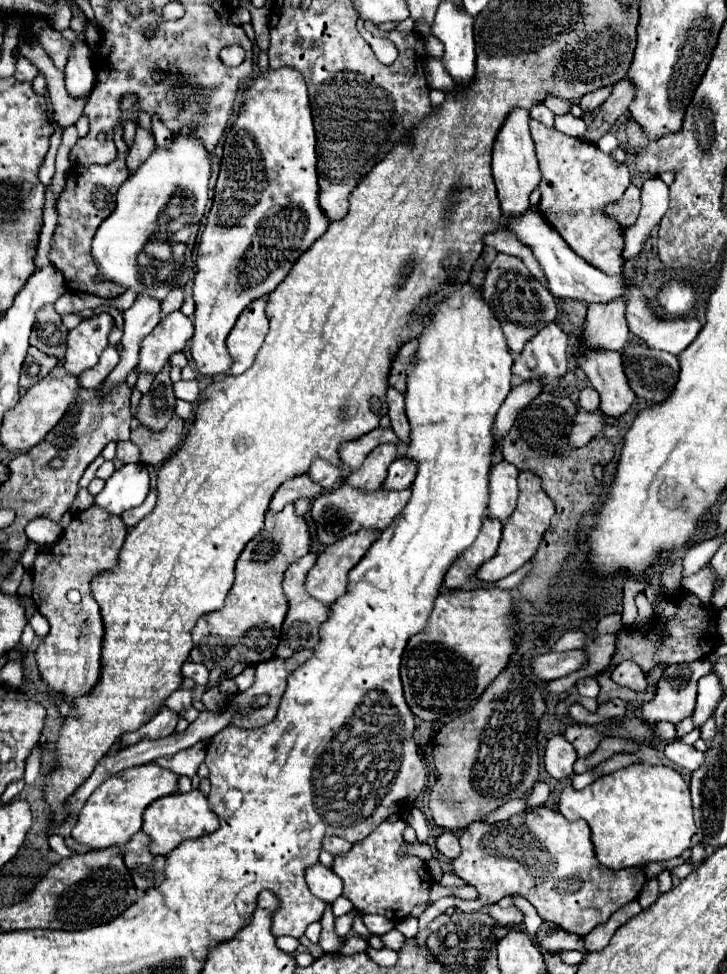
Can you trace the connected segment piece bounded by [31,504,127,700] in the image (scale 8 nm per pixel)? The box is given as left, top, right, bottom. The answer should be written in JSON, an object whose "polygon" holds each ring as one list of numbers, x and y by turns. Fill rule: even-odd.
{"polygon":[[97,504,89,506,83,512,77,512,75,518,71,520,69,528,63,530,63,534,59,536,57,542,53,542,51,546,41,546,31,570,31,578,33,578,33,600,39,608,39,612,49,620,49,634,41,640,39,648,37,648,37,668,39,674,43,678,43,682,53,690,63,694,65,698,73,700,79,696,85,696,89,690,95,688,97,680,99,680,99,670,101,670,101,638,103,638,103,622,101,622,101,614,99,614,99,606,93,600,91,594,91,578,107,568,113,568,117,564,117,554,125,542,127,536,127,526,121,520,121,516,109,516,109,512,105,512,103,508,97,508],[69,590,79,590,83,600,81,604,71,604,67,600,67,592]]}

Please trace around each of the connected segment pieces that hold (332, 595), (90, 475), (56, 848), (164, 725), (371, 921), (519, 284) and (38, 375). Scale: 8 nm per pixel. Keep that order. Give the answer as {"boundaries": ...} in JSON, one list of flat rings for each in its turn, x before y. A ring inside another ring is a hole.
{"boundaries":[[[361,530,361,532,355,532,355,534,349,534,341,540,337,540,335,544,327,546,319,558,317,558,317,564,311,568,309,576,307,576,307,592,325,602,325,604,333,604,339,596,343,596,343,592,347,590,347,576,351,572,353,566,359,564,359,560,367,554,367,550,371,548,371,544,379,538,379,532,373,532,373,530]],[[97,456,97,458,87,466,85,474,83,474,81,480,79,480,79,486,81,486,81,488,87,488,87,486,89,486,89,482,95,478,95,470,97,470,101,464,103,464,103,456]],[[59,834,49,836,49,848,51,848,53,852,57,852,59,856,63,856,63,858,67,858,67,856,71,856,71,854,73,854,73,850,65,844,65,838,63,838,63,836,59,836]],[[161,706,161,710,147,724,143,724,139,730,129,732,129,734,123,736,123,746,131,746,131,744,137,744,141,740,165,738,165,736,175,732,177,722,179,722,179,714,165,708,165,706]],[[363,914,363,924,367,926,367,930,375,936,383,936,389,930,395,928,395,924,391,920,387,920,385,916,373,916,373,914]],[[511,256,493,260,483,282,483,298,487,300,491,310,495,310,493,314,501,322,501,328,513,354,521,354,527,340,533,338,541,328,551,324,559,314,557,300,551,296,551,292,531,276,531,272,519,258]],[[31,346,27,356,25,356,23,368,21,368,21,382,19,384,25,386,25,388,31,388,39,380,43,380,49,374,49,370,57,366,57,362,59,360,55,356,47,356,41,350]]]}

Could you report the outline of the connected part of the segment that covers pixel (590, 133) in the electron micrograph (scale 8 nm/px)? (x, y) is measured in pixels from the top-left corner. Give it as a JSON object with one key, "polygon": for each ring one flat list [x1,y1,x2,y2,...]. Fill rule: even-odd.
{"polygon":[[625,78,621,82,617,82,613,86,613,94,609,96,609,100,597,110,595,114,595,120,593,120,593,126,589,126,585,130,585,134,581,136,583,142,591,142,595,144,605,132,609,132,609,128,617,122,619,116,627,114,627,108,633,100,633,86,631,82]]}

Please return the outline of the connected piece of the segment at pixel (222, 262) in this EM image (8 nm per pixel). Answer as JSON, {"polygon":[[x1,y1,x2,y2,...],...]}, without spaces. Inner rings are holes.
{"polygon":[[295,68,265,70,249,80,243,104,225,146,213,206,197,248,195,334,191,358,201,376,221,376,231,368,225,338,239,314,257,298,271,294,295,260,329,226,317,204,315,128,307,86]]}

